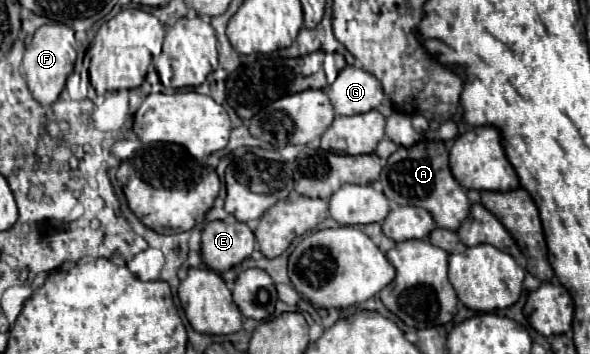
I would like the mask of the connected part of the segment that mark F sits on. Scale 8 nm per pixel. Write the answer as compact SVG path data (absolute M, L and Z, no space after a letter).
M53 23L53 25L43 25L35 31L35 35L31 37L31 43L25 47L25 57L23 57L23 69L25 69L25 77L27 77L27 85L29 91L33 93L33 97L43 105L43 107L51 107L61 89L65 87L67 75L73 71L75 65L75 37L73 37L73 29L63 25L63 23Z

